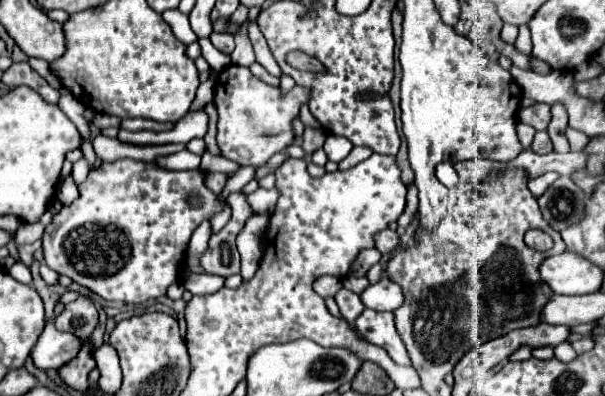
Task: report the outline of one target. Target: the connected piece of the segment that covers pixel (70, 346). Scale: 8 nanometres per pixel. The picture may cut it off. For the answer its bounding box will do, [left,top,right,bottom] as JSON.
[31,321,81,371]

